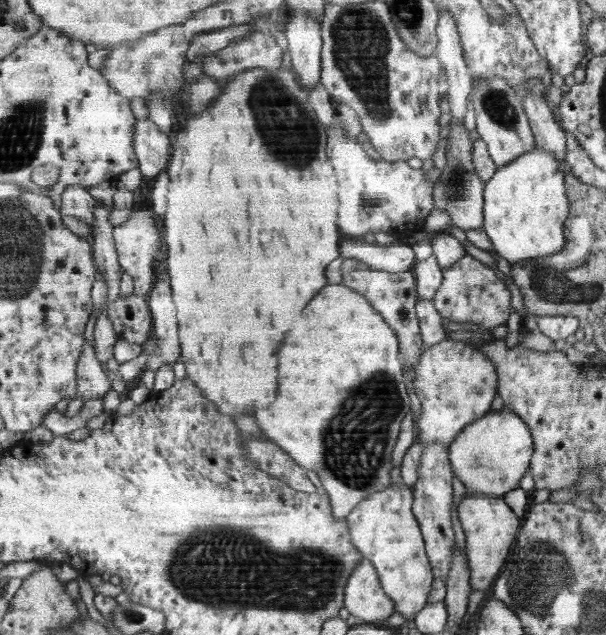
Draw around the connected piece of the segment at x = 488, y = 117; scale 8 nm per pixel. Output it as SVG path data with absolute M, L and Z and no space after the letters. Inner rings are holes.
M501 77L477 82L474 87L477 88L473 91L471 103L476 114L476 131L487 144L495 164L498 167L508 165L531 149L536 149L536 136L524 108L522 91L509 86L507 80Z

